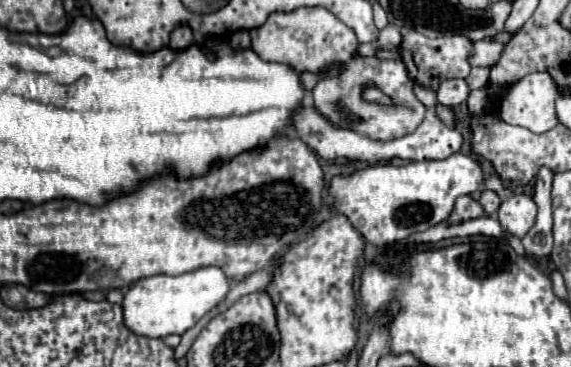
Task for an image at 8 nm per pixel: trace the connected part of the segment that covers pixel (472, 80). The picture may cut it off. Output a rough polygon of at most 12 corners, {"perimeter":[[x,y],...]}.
{"perimeter":[[472,67],[466,83],[482,89],[488,83],[488,67]]}

